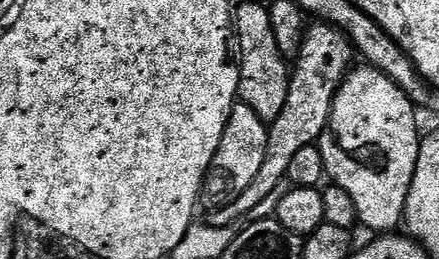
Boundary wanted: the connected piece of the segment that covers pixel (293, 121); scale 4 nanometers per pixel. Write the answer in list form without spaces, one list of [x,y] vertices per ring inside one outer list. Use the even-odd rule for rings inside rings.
[[[314,24],[314,27],[311,25],[305,31],[296,54],[299,58],[298,63],[295,66],[293,63],[292,66],[288,100],[284,100],[284,109],[280,111],[280,116],[276,116],[276,120],[268,126],[268,148],[264,164],[260,164],[260,172],[256,172],[252,184],[248,184],[248,188],[244,188],[244,192],[240,192],[236,200],[209,211],[208,222],[214,226],[232,224],[240,216],[247,215],[275,191],[276,184],[287,179],[286,173],[288,164],[292,164],[292,156],[296,156],[300,148],[315,145],[330,122],[330,109],[336,92],[346,79],[355,61],[353,58],[356,58],[350,39],[334,26],[325,24]]]

